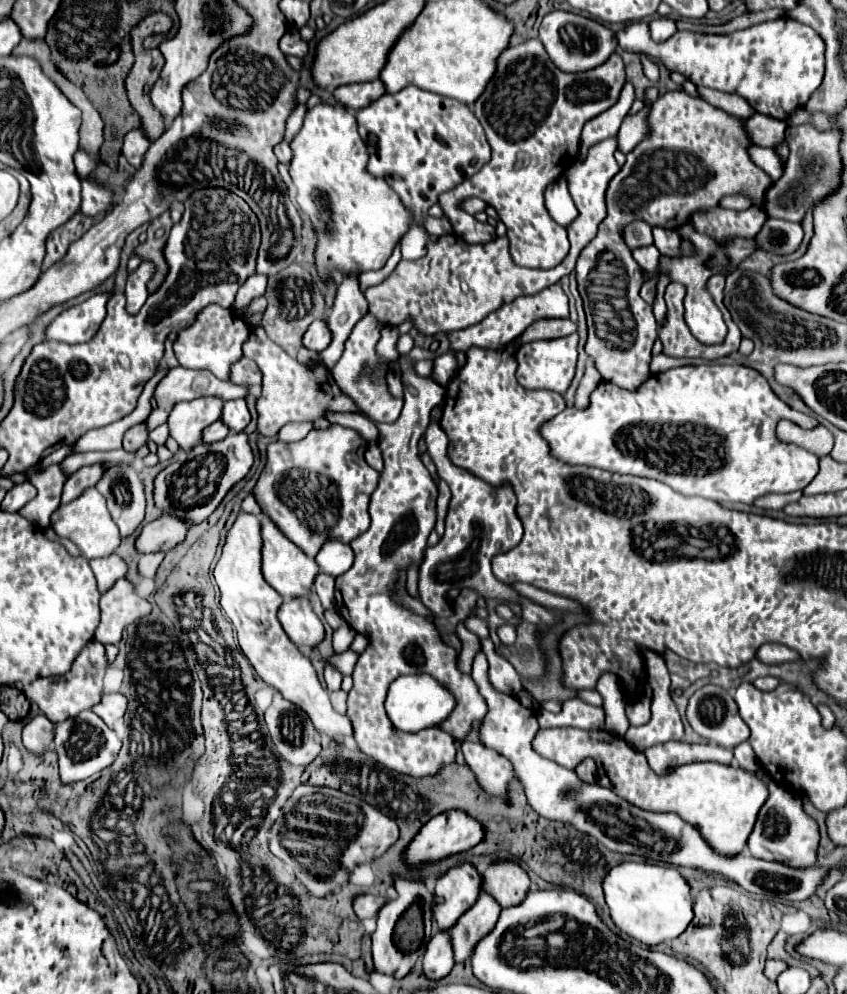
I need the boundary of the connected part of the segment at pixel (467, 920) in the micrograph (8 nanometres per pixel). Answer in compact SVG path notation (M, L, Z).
M480 893L478 901L470 911L466 911L450 929L452 935L452 945L454 945L454 959L456 963L462 963L472 955L474 945L494 929L494 923L498 921L502 907L494 897L488 893Z

